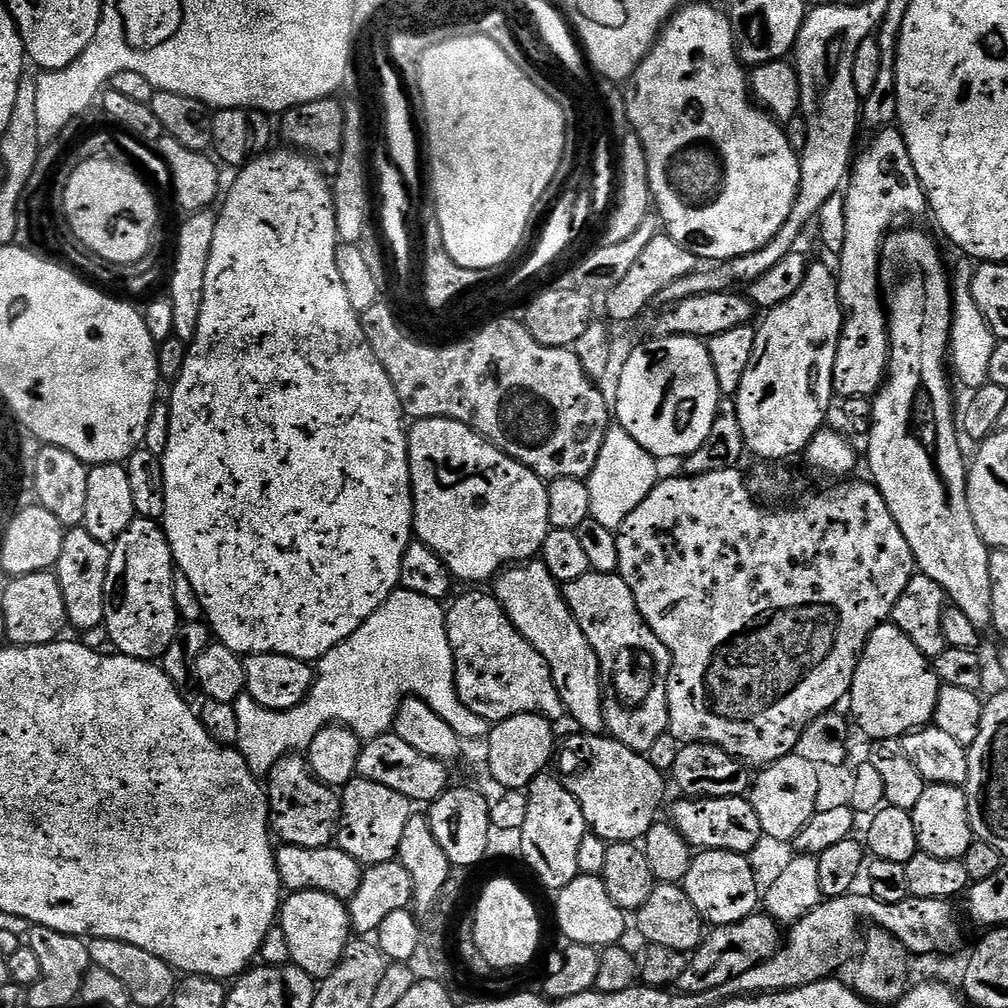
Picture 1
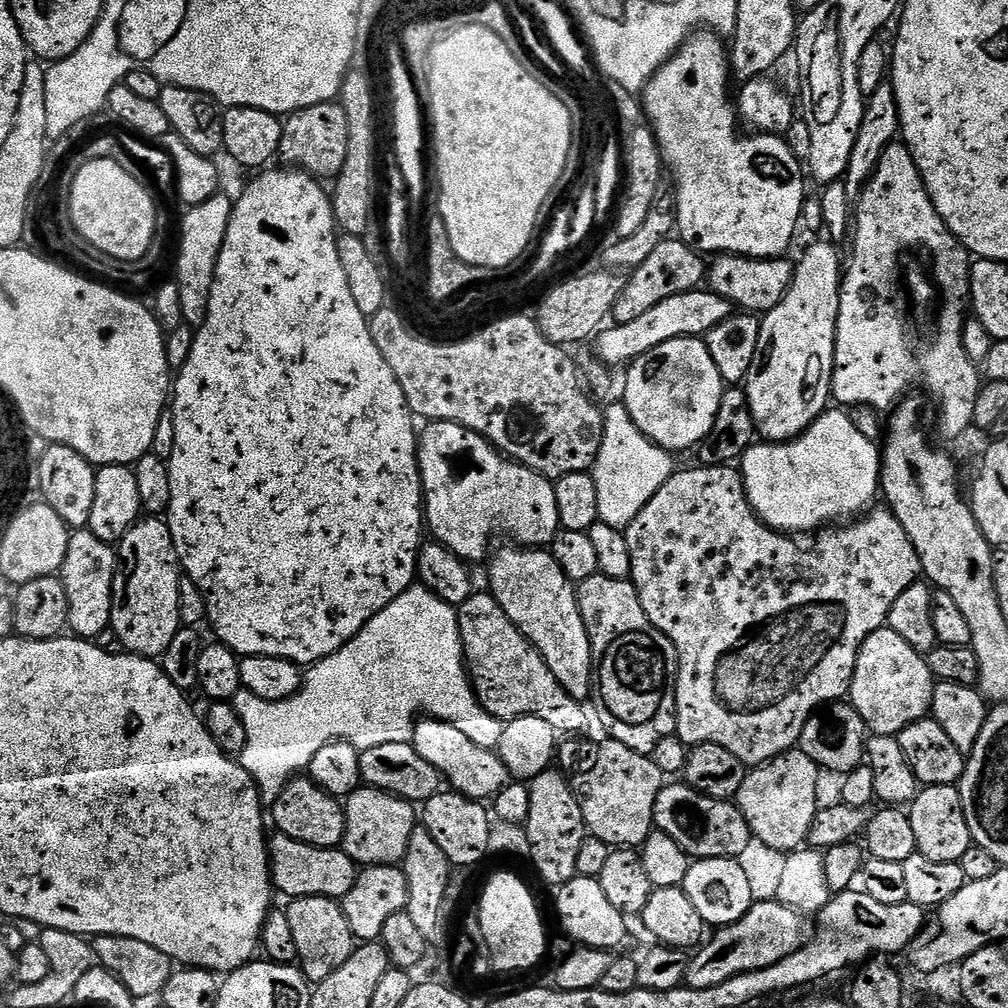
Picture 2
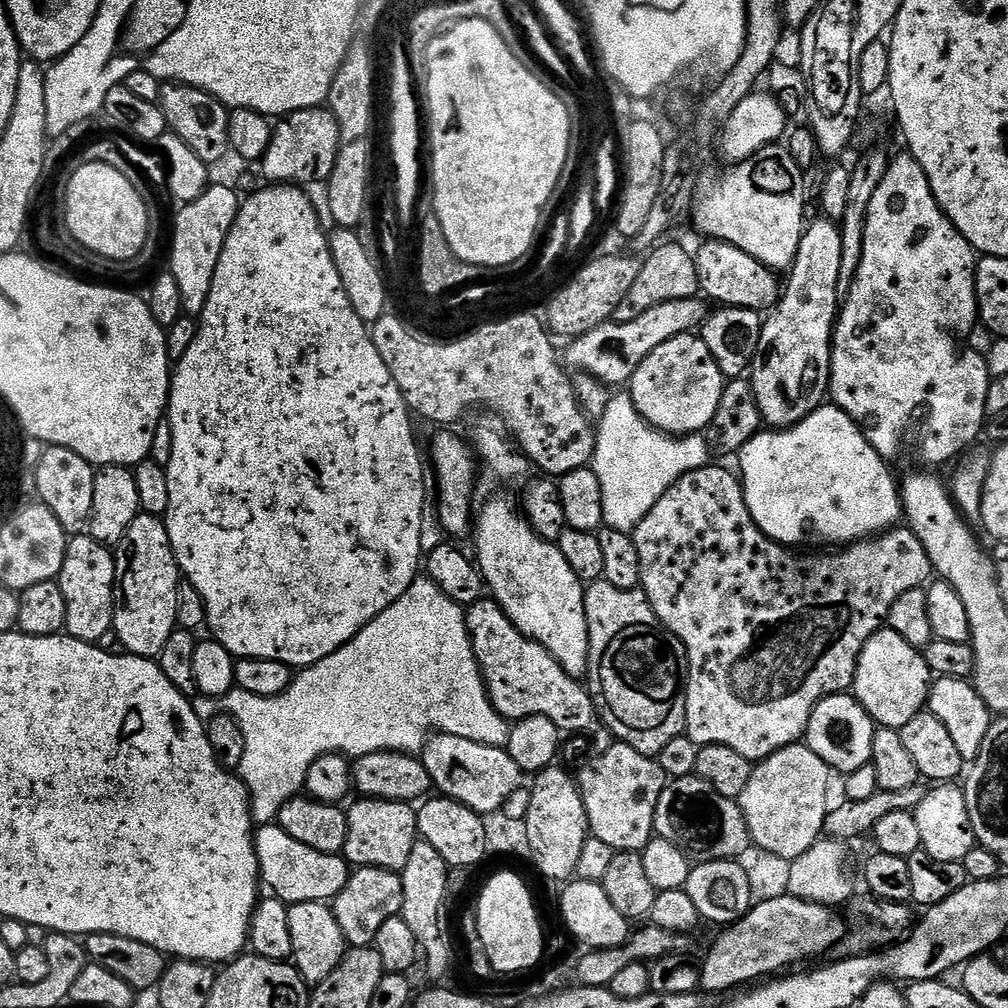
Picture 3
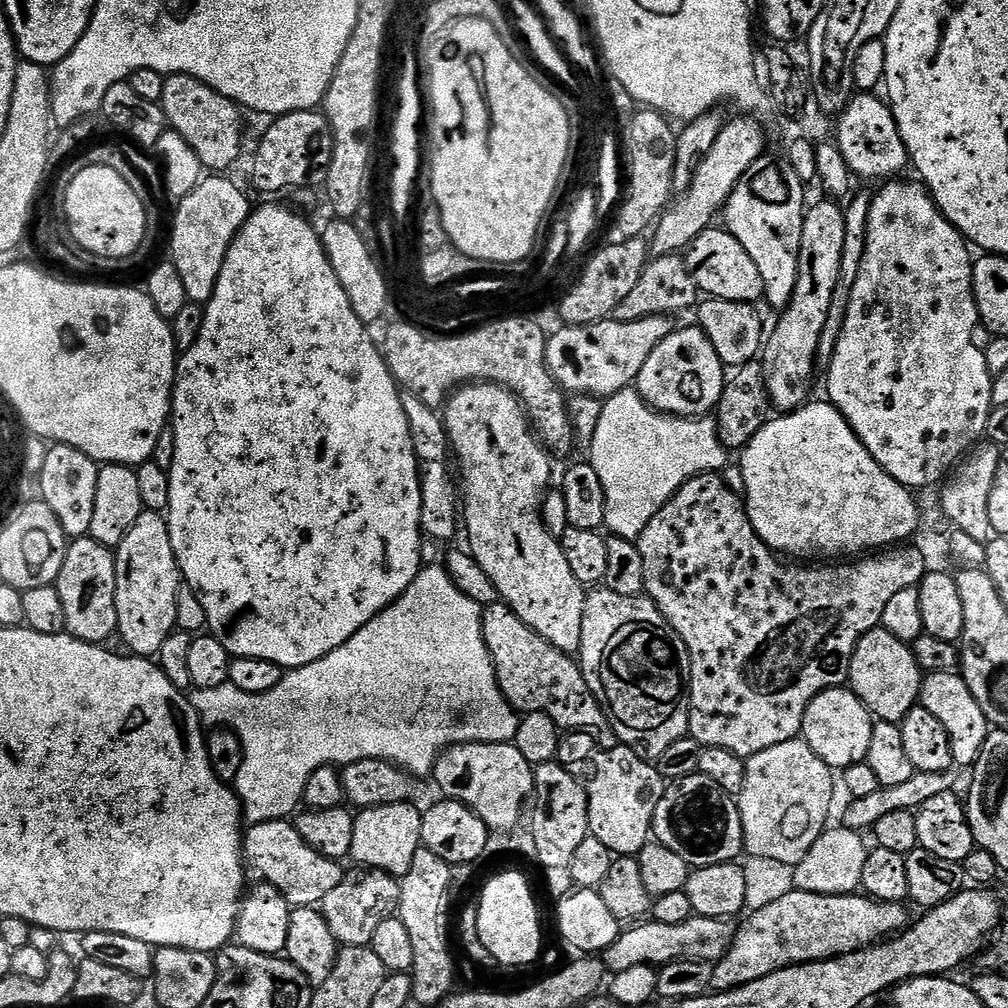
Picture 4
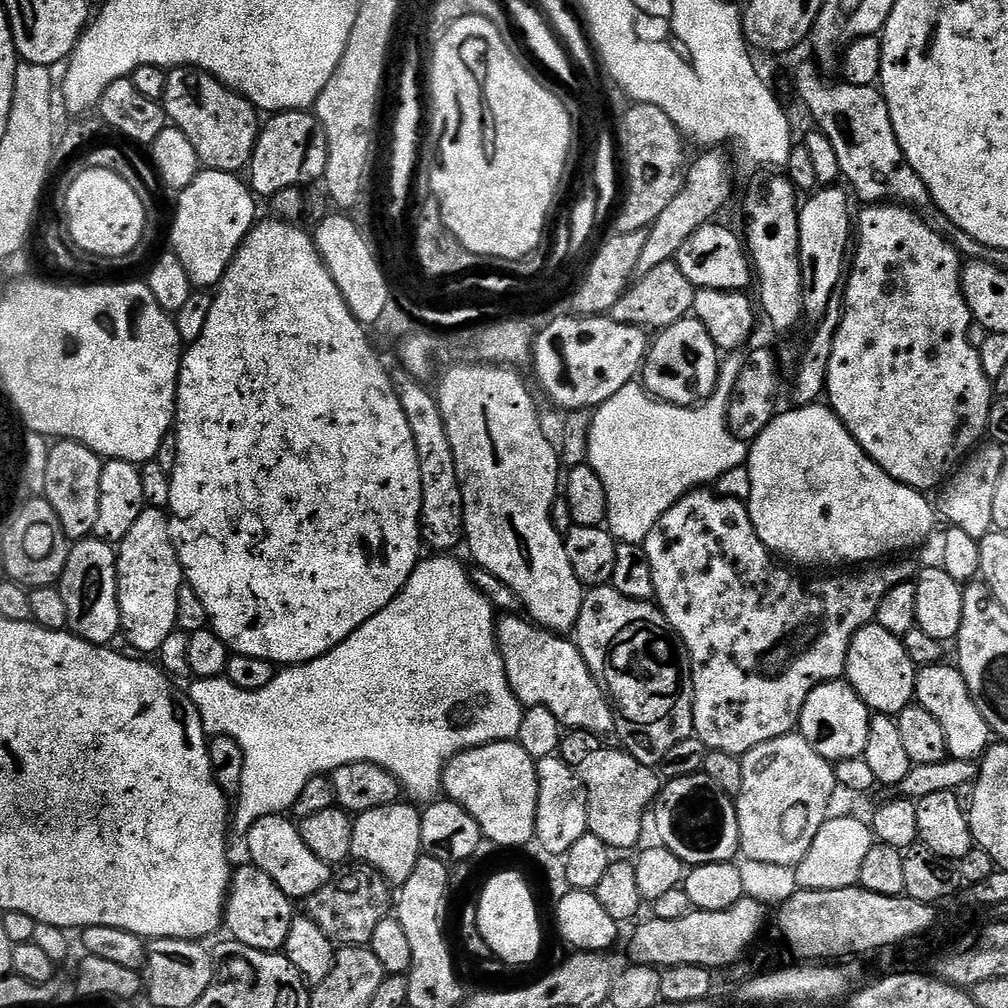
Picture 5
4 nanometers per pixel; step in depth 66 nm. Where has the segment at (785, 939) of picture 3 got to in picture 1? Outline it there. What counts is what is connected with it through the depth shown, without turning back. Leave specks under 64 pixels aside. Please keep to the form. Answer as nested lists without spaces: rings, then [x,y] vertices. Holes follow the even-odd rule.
[[[753,914],[737,924],[713,927],[705,935],[700,947],[691,953],[686,970],[678,982],[679,991],[709,992],[720,988],[738,974],[746,974],[746,970],[769,960],[781,943],[781,925],[767,914]]]

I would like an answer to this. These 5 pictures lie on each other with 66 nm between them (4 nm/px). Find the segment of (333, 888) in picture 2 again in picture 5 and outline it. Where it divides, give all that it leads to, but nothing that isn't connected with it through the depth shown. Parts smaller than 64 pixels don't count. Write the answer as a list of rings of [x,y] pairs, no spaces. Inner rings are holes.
[[[287,815],[267,816],[258,818],[254,826],[246,834],[248,840],[248,856],[255,867],[260,868],[293,902],[307,901],[308,897],[322,890],[334,877],[333,865],[322,862],[306,842],[302,842],[302,834],[295,823],[288,821]]]

